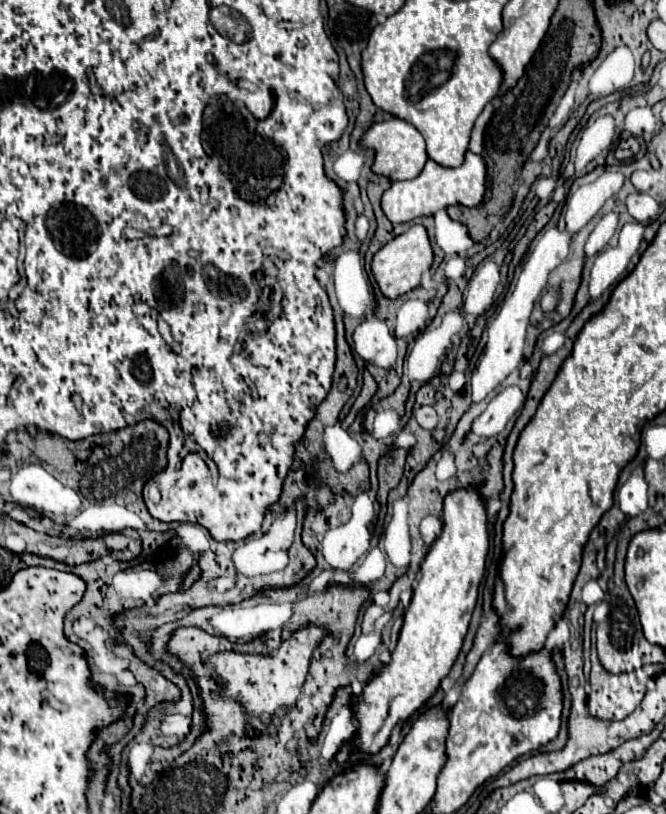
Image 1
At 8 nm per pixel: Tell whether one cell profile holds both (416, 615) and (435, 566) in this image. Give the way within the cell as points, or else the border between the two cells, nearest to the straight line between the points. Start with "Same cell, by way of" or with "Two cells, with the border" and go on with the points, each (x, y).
Same cell, by way of (427, 582)

